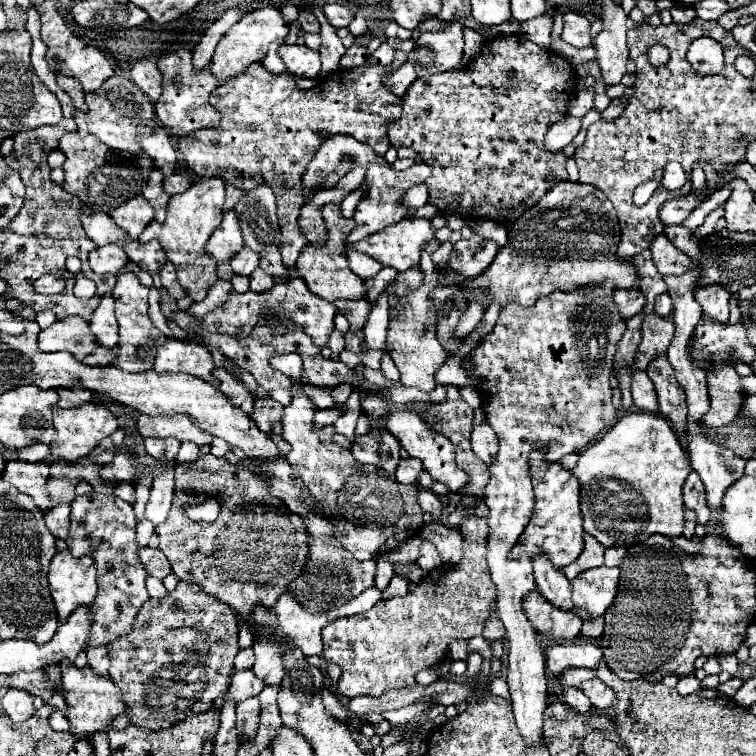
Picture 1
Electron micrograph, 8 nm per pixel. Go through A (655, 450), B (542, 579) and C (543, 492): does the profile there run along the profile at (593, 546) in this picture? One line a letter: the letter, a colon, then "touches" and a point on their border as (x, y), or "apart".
A: touches (596, 539)
B: touches (566, 576)
C: touches (579, 553)

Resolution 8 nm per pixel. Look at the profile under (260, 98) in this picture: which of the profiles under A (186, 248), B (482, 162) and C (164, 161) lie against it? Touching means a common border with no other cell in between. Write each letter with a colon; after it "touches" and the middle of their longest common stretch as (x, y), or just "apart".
A: touches (212, 176)
B: touches (395, 121)
C: touches (178, 150)

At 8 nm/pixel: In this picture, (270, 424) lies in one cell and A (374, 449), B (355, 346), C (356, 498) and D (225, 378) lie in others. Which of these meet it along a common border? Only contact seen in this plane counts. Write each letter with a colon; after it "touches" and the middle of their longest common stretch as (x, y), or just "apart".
A: apart
B: apart
C: touches (281, 420)
D: touches (253, 406)

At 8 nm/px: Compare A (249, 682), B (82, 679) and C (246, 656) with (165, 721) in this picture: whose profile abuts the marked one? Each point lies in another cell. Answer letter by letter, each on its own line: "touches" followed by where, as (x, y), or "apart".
A: touches (229, 683)
B: touches (121, 693)
C: touches (233, 660)

